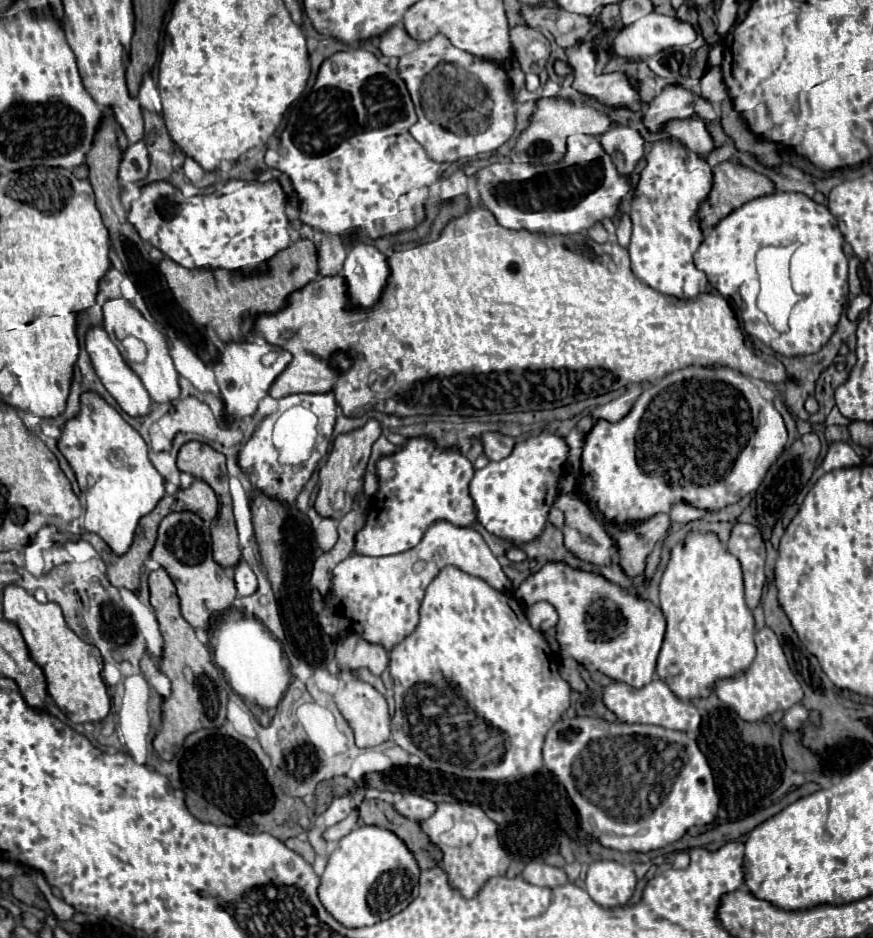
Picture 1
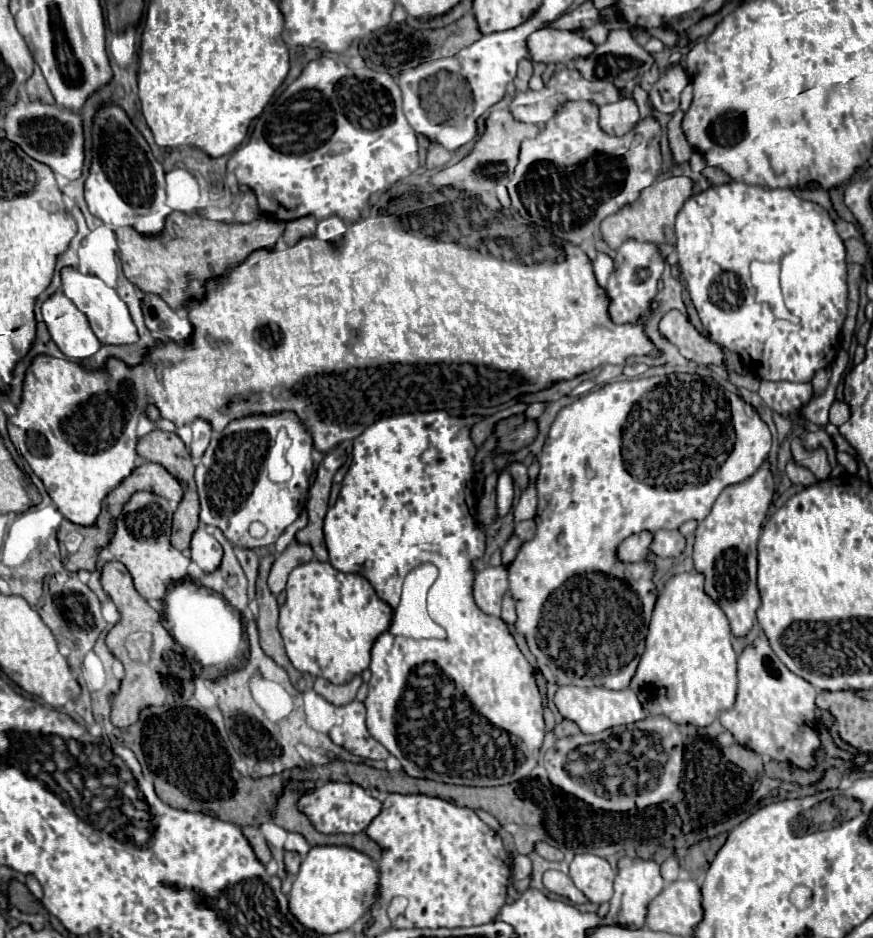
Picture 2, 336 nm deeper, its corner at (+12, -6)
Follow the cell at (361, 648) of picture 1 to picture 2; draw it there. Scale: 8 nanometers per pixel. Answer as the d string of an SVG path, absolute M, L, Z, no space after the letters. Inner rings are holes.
M354 676L350 682L344 682L344 684L332 684L326 678L316 678L314 690L320 696L324 696L328 702L332 702L334 706L342 706L342 704L352 702L356 698L360 684L362 684L360 676Z

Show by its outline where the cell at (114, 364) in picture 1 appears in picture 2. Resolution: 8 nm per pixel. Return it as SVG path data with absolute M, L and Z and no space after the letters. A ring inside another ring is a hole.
M64 292L52 294L42 304L42 316L54 344L70 360L84 360L100 350L100 342L94 336L88 318L64 296Z

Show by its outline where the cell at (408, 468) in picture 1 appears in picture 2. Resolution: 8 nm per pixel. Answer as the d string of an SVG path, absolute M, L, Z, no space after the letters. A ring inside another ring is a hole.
M436 410L436 412L418 412L418 414L400 414L400 416L390 416L390 418L382 418L378 422L374 422L372 426L368 426L356 440L354 440L354 450L352 450L352 466L350 470L354 470L354 474L346 474L342 480L342 490L340 496L336 500L336 504L328 510L326 514L326 522L324 522L324 534L326 534L326 546L330 552L330 564L340 570L340 572L358 572L360 576L364 576L376 590L376 594L390 604L395 609L400 602L402 593L402 584L404 578L418 566L422 564L434 564L438 568L438 580L432 586L432 592L428 594L428 612L434 618L434 622L438 622L444 630L446 630L446 638L444 640L414 640L414 638L404 638L404 636L394 636L390 632L384 632L382 636L378 636L378 640L374 642L372 648L372 662L370 662L370 670L372 670L372 678L370 678L370 690L368 696L364 700L366 706L366 726L371 736L374 736L392 756L396 756L402 764L402 768L406 770L408 776L414 778L426 778L426 780L436 780L436 782L444 782L444 784L464 784L464 786L500 786L500 784L510 784L510 782L518 782L522 778L526 778L530 774L530 770L538 764L538 754L540 754L540 746L544 740L544 718L542 718L542 694L536 686L534 680L534 670L528 664L528 660L524 658L524 654L520 652L520 648L516 646L516 640L512 638L506 622L502 618L496 616L488 616L484 614L474 598L472 598L472 578L474 578L474 570L472 570L472 561L481 558L486 548L486 536L484 532L478 530L478 522L476 522L476 498L474 498L474 470L472 470L472 458L476 454L476 446L470 440L470 424L474 424L476 418L460 418L460 416L450 416L444 410Z

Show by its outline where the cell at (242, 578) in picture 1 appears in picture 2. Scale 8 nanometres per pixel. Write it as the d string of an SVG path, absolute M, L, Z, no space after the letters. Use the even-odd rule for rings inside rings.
M198 528L194 532L192 544L190 544L190 558L192 562L196 562L204 572L214 572L220 568L222 558L224 558L224 550L222 546L216 542L214 536L210 536L206 530Z

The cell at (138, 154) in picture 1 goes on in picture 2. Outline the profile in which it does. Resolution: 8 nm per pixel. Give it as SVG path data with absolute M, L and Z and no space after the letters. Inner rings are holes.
M22 96L4 108L4 132L10 142L20 146L30 158L50 166L56 174L68 180L82 176L84 168L84 126L82 116L72 110L62 110L56 104L42 104L40 100L26 102Z

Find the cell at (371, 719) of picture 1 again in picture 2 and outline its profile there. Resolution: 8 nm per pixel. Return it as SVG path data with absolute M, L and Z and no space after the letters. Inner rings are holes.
M354 700L346 706L338 706L336 714L342 716L342 724L330 730L330 738L334 744L346 748L348 752L370 758L370 760L386 760L390 754L388 750L370 736L364 724L364 704Z

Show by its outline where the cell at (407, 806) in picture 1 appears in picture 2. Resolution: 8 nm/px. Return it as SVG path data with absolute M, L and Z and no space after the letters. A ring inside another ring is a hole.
M328 782L320 788L316 788L316 792L306 792L300 802L298 808L310 816L310 820L314 822L316 830L324 832L324 834L336 834L336 832L344 832L344 834L356 834L356 832L364 832L368 828L368 824L380 814L382 810L382 802L376 800L369 790L360 788L356 784L344 784L344 782Z

